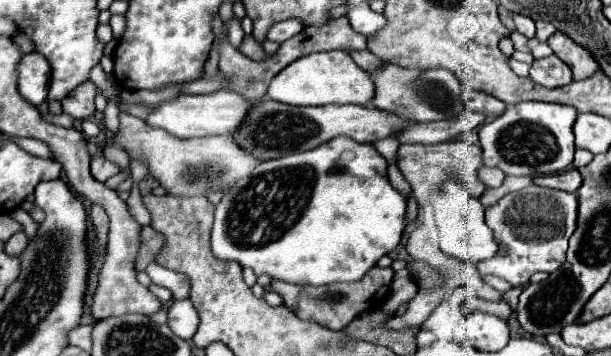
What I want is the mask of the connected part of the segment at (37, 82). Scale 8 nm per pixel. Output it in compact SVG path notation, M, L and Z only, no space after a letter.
M39 52L23 54L21 62L17 64L17 86L19 94L27 102L39 106L47 100L49 78L51 78L51 66Z

